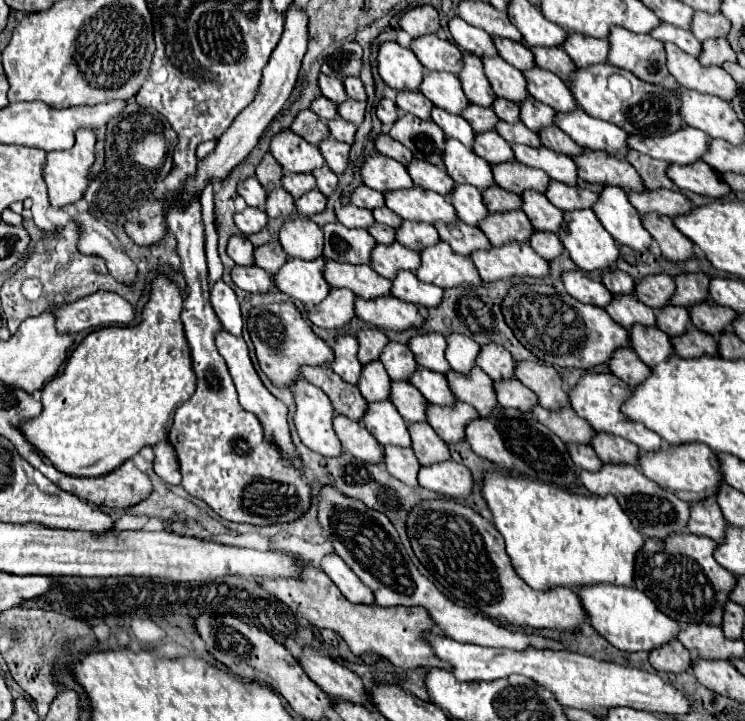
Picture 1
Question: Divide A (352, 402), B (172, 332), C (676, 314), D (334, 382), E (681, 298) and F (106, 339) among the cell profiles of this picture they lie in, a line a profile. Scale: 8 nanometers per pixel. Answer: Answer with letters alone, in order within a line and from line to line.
A D
B F
C
E

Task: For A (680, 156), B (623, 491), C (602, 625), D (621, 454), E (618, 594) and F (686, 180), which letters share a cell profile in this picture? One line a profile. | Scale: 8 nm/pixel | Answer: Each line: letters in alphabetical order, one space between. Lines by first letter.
A
B
C E
D
F

